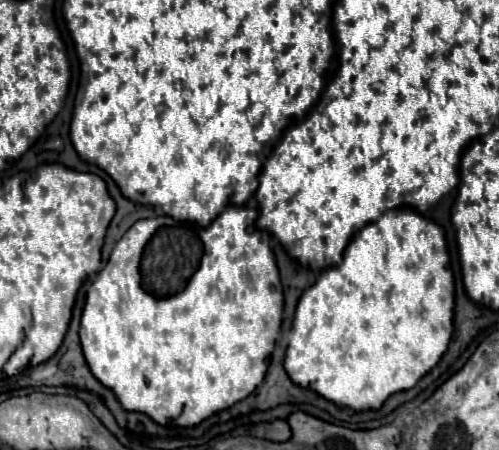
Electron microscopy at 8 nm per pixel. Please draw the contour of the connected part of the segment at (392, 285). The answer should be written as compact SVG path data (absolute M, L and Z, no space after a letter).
M407 208L389 210L387 214L383 214L383 218L379 218L379 222L367 224L357 234L357 238L353 238L351 244L347 246L343 262L337 268L327 268L319 276L319 280L301 296L293 318L293 334L285 354L285 370L295 384L319 392L323 398L335 402L337 406L349 406L353 410L377 410L391 394L413 388L419 382L419 378L425 376L441 360L453 334L453 306L455 306L455 284L453 284L453 274L449 270L449 254L447 254L443 228L423 218L417 210L407 210Z

